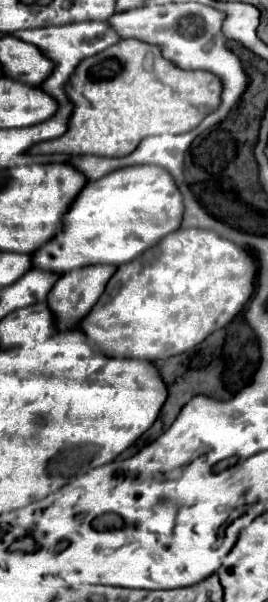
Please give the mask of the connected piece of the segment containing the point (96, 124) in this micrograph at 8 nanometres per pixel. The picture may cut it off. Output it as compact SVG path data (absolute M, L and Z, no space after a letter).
M120 40L118 44L102 50L100 54L82 60L66 82L64 92L74 106L68 120L68 132L60 138L40 142L40 154L118 158L128 156L132 150L136 150L138 142L146 136L184 134L196 128L206 118L206 114L210 114L220 102L220 80L204 70L180 70L170 62L164 62L156 46L148 46L136 40Z

